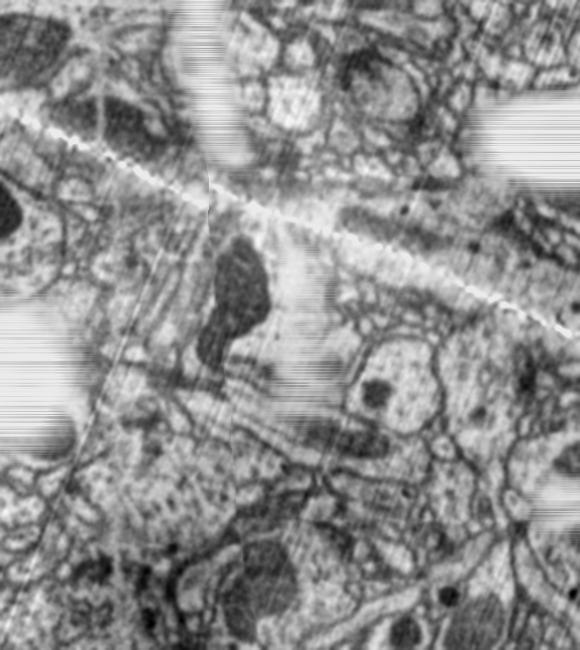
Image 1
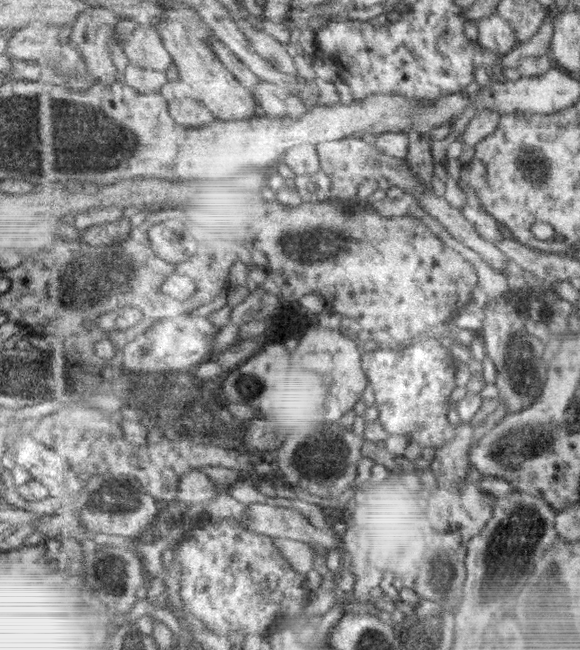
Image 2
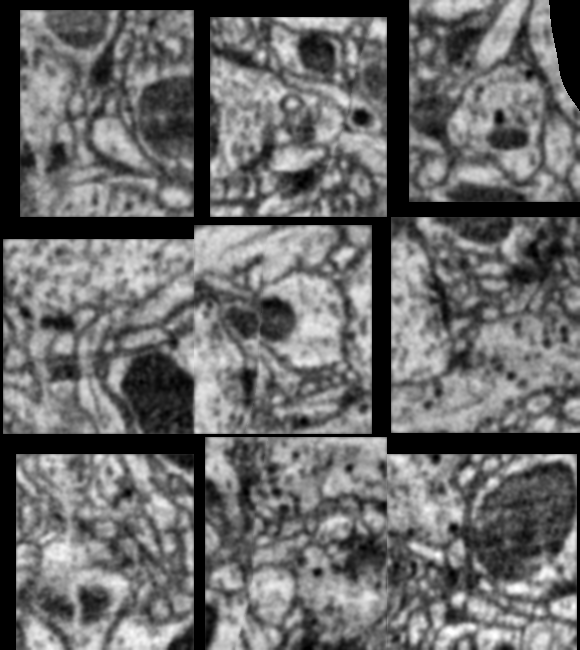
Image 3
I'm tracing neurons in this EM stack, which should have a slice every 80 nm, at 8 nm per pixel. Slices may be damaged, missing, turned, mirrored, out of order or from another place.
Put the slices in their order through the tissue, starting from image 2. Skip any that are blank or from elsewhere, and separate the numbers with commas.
2, 1, 3

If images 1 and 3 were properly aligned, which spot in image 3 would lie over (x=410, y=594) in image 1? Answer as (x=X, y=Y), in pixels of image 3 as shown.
(x=328, y=91)

